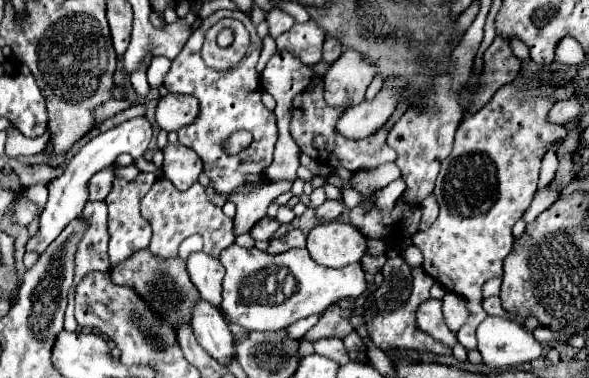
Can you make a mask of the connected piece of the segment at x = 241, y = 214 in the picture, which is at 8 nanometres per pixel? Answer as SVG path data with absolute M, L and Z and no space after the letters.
M265 182L247 194L231 194L231 202L237 206L235 214L235 234L245 234L253 228L257 218L267 214L267 206L281 194L291 190L293 182Z

